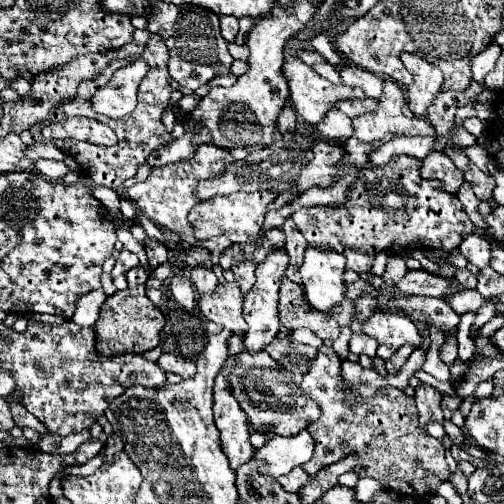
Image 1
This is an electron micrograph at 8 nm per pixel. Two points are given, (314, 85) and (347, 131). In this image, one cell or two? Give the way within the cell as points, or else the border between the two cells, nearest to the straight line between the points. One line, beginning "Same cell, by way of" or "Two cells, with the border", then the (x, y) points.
Two cells, with the border (315, 127), (316, 125), (319, 125), (327, 117), (327, 114), (330, 113), (331, 110), (334, 110), (337, 107)

